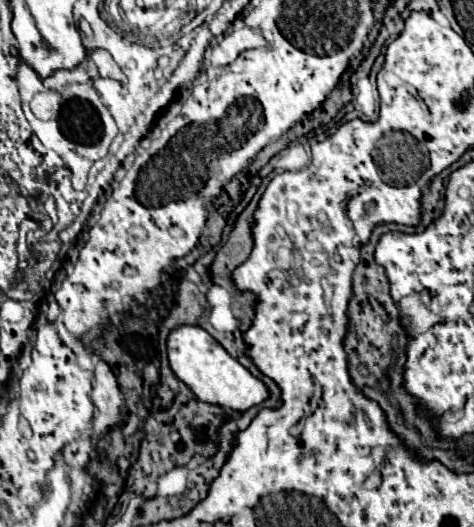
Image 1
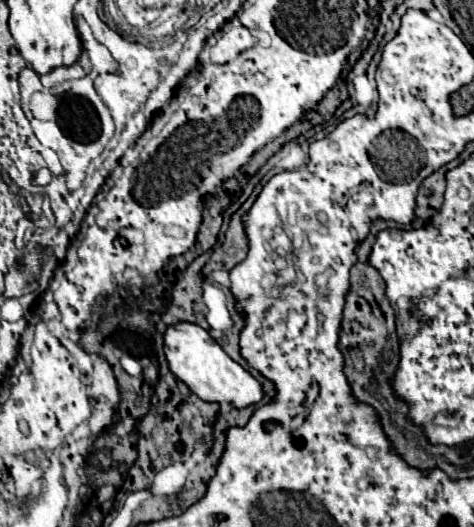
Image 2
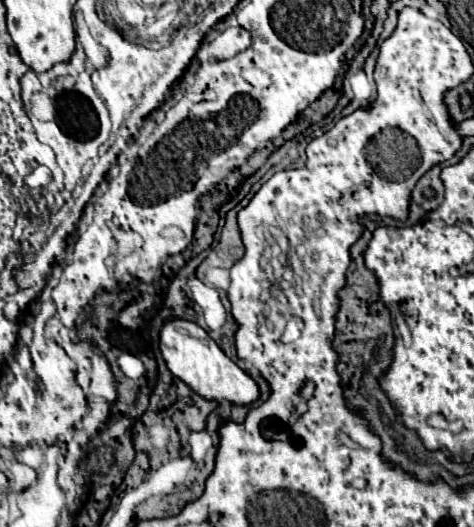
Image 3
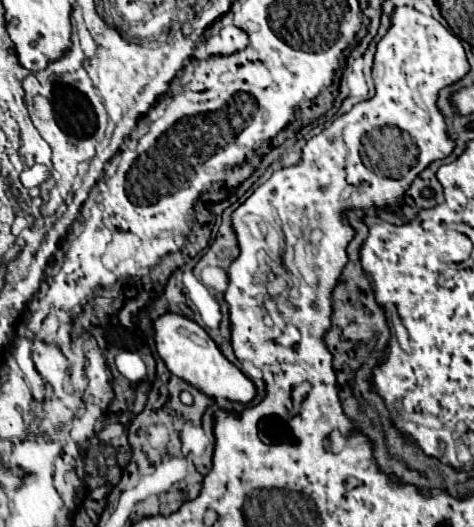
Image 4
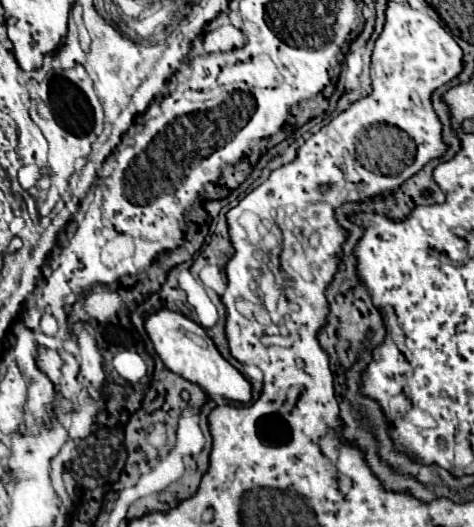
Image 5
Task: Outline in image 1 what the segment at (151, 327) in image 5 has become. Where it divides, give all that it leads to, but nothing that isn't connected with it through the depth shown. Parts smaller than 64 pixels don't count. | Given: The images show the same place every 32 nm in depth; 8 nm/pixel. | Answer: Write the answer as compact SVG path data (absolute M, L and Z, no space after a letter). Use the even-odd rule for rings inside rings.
M180 326L168 336L168 360L174 374L208 404L228 406L232 412L246 412L248 408L268 400L270 392L256 376L252 376L236 358L232 358L206 330L200 326Z

